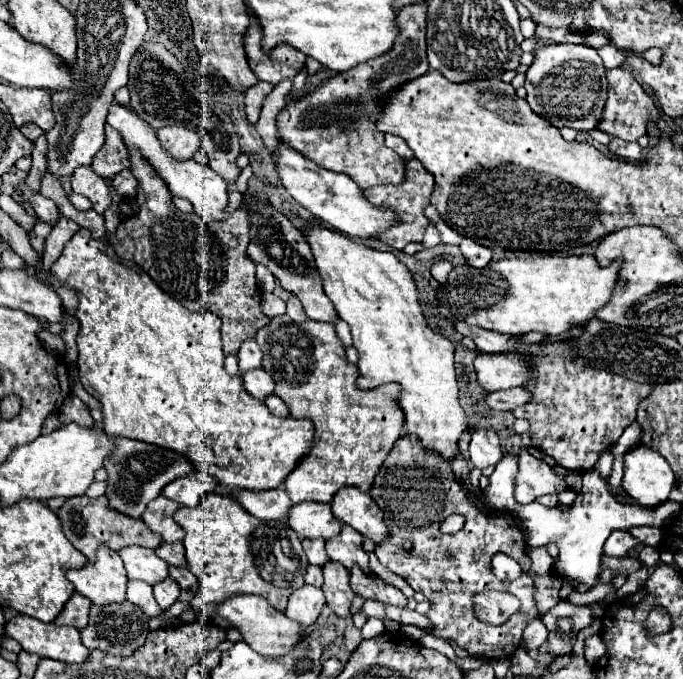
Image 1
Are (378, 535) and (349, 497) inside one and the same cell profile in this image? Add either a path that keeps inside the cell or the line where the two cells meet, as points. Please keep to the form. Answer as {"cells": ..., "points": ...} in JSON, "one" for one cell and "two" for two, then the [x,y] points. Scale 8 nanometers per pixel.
{"cells":"one","points":[[363,517]]}

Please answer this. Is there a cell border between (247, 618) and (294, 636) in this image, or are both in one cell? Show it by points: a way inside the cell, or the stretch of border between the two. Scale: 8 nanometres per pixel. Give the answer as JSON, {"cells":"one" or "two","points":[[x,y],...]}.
{"cells":"one","points":[[248,617]]}

